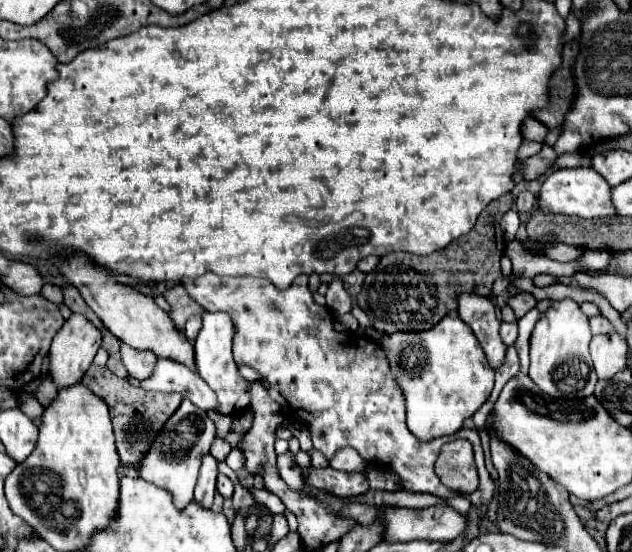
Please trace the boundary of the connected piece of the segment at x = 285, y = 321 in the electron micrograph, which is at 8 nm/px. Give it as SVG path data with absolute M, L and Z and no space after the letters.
M198 276L198 278L182 278L182 286L186 292L204 308L212 312L226 312L232 318L234 324L234 360L236 364L246 364L254 368L260 374L260 384L266 388L270 398L280 404L280 412L288 422L302 424L308 428L314 448L322 452L328 460L342 448L354 448L366 462L378 462L384 468L392 470L400 476L402 488L410 492L430 492L440 498L454 498L456 492L446 488L440 478L434 472L434 462L438 458L438 452L442 444L466 438L474 446L474 461L480 476L480 486L476 492L468 494L468 500L472 506L488 506L494 498L496 484L492 476L488 474L484 466L484 452L480 444L480 436L476 430L460 428L452 436L440 436L434 440L420 440L416 438L408 426L406 426L406 414L402 404L402 394L398 392L398 386L394 384L394 378L390 376L386 354L382 354L382 348L354 332L336 332L334 314L326 308L314 302L312 292L308 288L308 276L298 276L288 288L280 290L266 278L254 278L254 276Z

